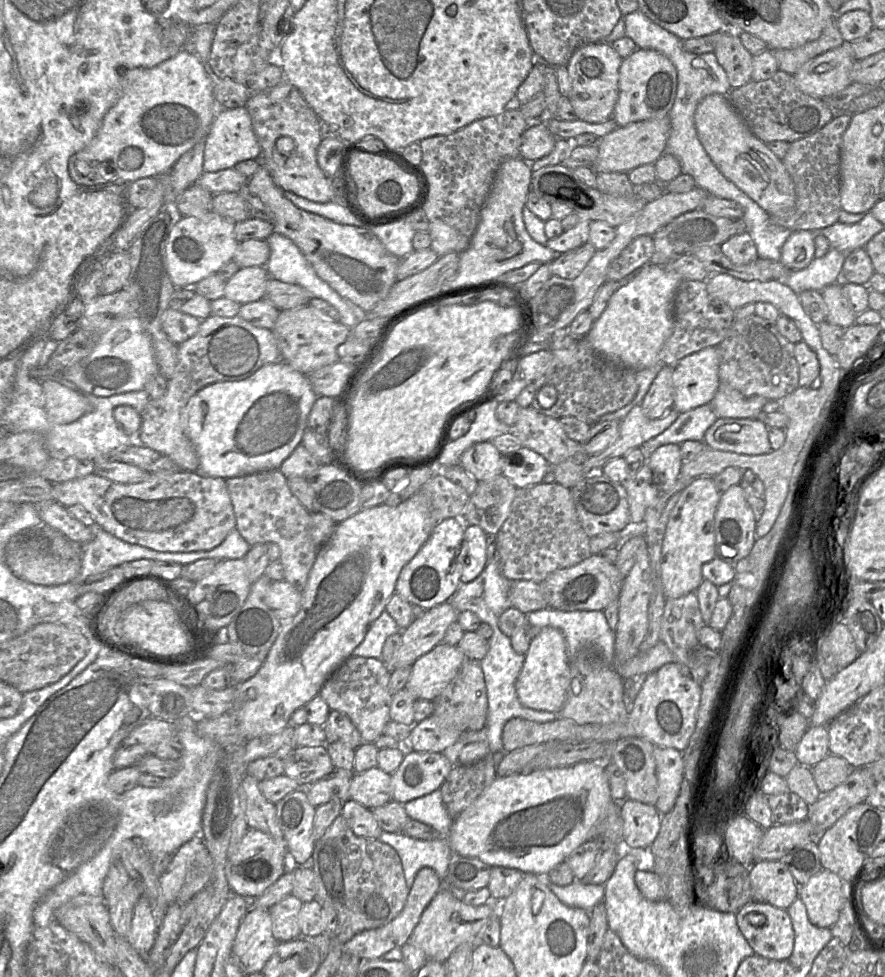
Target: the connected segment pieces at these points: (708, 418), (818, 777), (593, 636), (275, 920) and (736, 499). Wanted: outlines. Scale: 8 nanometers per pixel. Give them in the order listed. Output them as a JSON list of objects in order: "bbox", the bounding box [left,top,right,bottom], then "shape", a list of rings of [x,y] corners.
[{"bbox":[639,404,717,464],"shape":[[[710,404],[679,413],[677,419],[665,431],[639,447],[645,456],[645,464],[648,455],[662,445],[681,445],[688,440],[703,442],[705,432],[717,419]]]},{"bbox":[812,753,853,795],"shape":[[[829,753],[812,767],[812,775],[822,795],[843,783],[853,769],[845,759]]]},{"bbox":[527,608,615,668],"shape":[[[543,608],[527,614],[527,620],[531,627],[537,627],[540,629],[543,627],[554,627],[563,633],[567,645],[567,655],[570,661],[570,668],[571,660],[575,659],[578,652],[587,643],[596,643],[599,645],[602,649],[604,661],[615,665],[615,632],[609,627],[603,611],[562,611],[556,608]]]},{"bbox":[268,894,302,942],"shape":[[[290,894],[268,909],[272,932],[278,942],[291,941],[301,936],[298,916],[302,904],[296,896]]]},{"bbox":[714,484,756,565],"shape":[[[739,484],[721,493],[714,517],[715,558],[735,565],[756,541],[756,519]]]}]

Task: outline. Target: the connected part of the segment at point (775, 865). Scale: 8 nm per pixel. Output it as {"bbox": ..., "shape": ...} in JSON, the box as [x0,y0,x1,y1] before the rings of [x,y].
{"bbox":[749,860,799,910],"shape":[[[780,860],[754,862],[749,867],[752,899],[787,910],[798,898],[799,886]]]}

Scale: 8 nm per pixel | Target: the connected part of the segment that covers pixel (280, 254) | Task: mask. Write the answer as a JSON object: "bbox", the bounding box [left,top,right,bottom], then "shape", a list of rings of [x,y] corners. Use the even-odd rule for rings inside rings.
{"bbox":[265,231,361,329],"shape":[[[274,231],[266,241],[270,246],[270,257],[265,268],[271,278],[303,287],[313,298],[323,299],[333,305],[339,312],[340,323],[346,325],[350,329],[356,326],[361,319],[361,313],[359,310],[316,274],[314,268],[291,239]]]}

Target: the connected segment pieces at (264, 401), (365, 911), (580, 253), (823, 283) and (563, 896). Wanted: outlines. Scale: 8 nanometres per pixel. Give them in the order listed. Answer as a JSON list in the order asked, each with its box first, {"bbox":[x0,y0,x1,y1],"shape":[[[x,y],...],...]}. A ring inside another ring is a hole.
[{"bbox":[184,362,316,479],"shape":[[[286,362],[264,365],[240,381],[220,381],[205,386],[190,398],[184,410],[185,431],[199,457],[199,470],[194,472],[229,479],[279,469],[282,462],[302,443],[316,398],[308,376]]]},{"bbox":[308,815,409,943],"shape":[[[339,815],[324,835],[316,841],[308,865],[315,874],[317,893],[315,900],[319,900],[320,903],[330,903],[337,911],[338,926],[332,937],[341,943],[349,941],[359,932],[389,923],[401,912],[407,900],[409,889],[396,850],[378,839],[357,836],[342,815]]]},{"bbox":[549,242,595,279],"shape":[[[587,242],[576,249],[559,255],[549,264],[551,276],[558,276],[564,279],[576,278],[586,267],[595,252],[595,247]]]},{"bbox":[777,248,845,295],"shape":[[[830,248],[826,255],[814,258],[806,268],[790,271],[777,281],[788,286],[797,295],[806,290],[822,291],[841,280],[845,257],[845,253]]]},{"bbox":[548,880,604,913],"shape":[[[579,880],[565,886],[558,886],[548,881],[548,885],[562,903],[582,908],[589,913],[596,904],[604,901],[603,885],[586,884]]]}]

